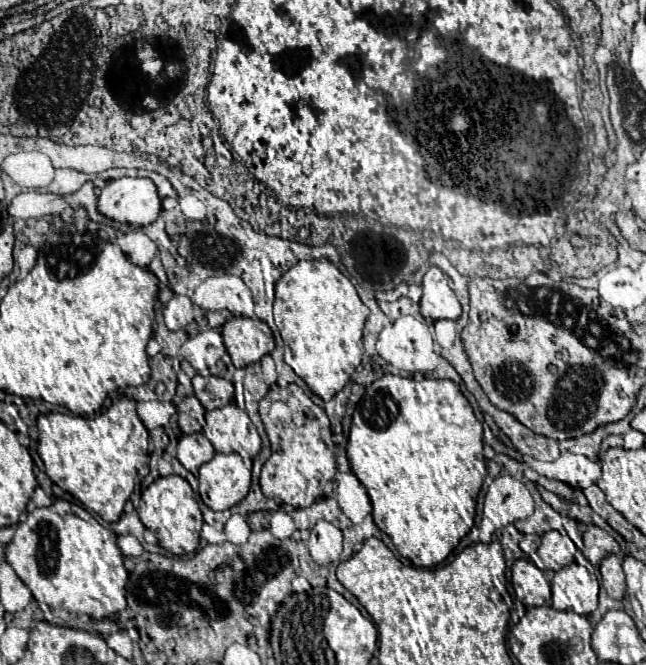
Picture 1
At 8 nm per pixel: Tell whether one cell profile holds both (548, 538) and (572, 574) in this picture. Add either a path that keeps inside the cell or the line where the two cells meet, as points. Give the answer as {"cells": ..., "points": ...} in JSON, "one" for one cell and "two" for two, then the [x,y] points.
{"cells":"two","points":[[551,574],[559,571],[559,569],[562,569],[567,565],[573,564],[574,557],[576,563],[586,567],[590,572],[597,573]]}

